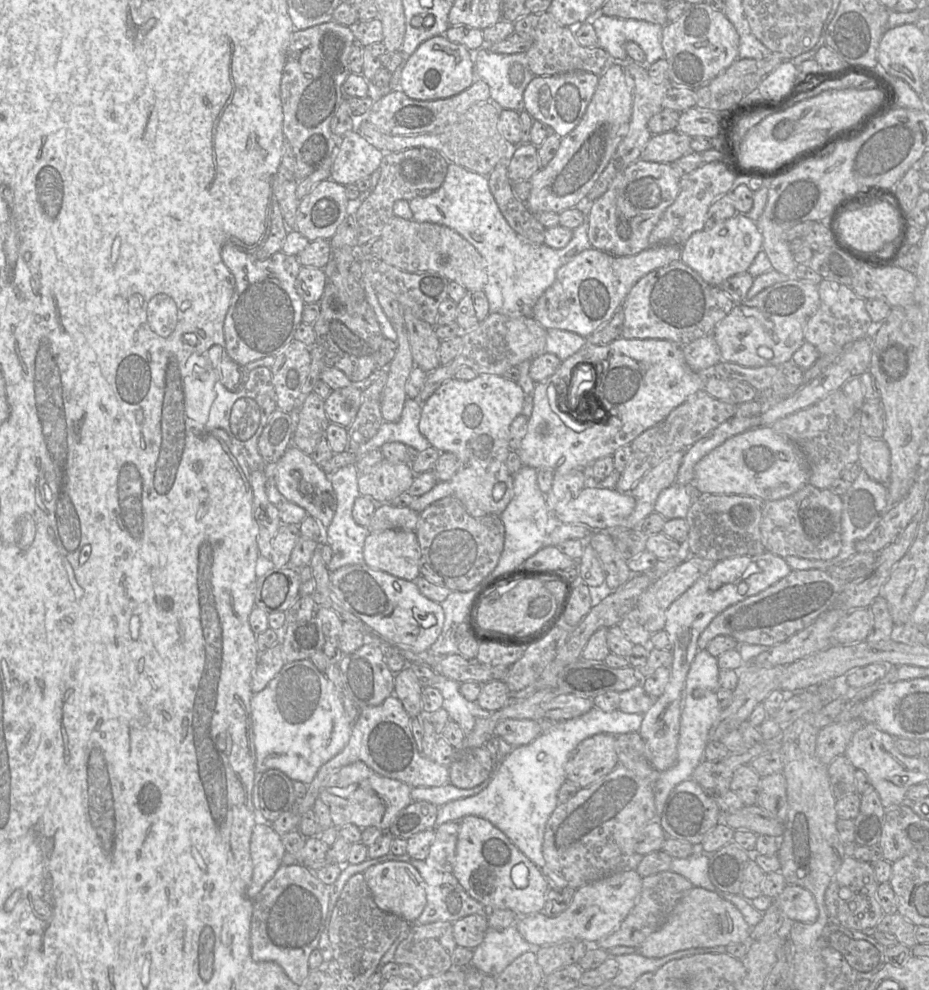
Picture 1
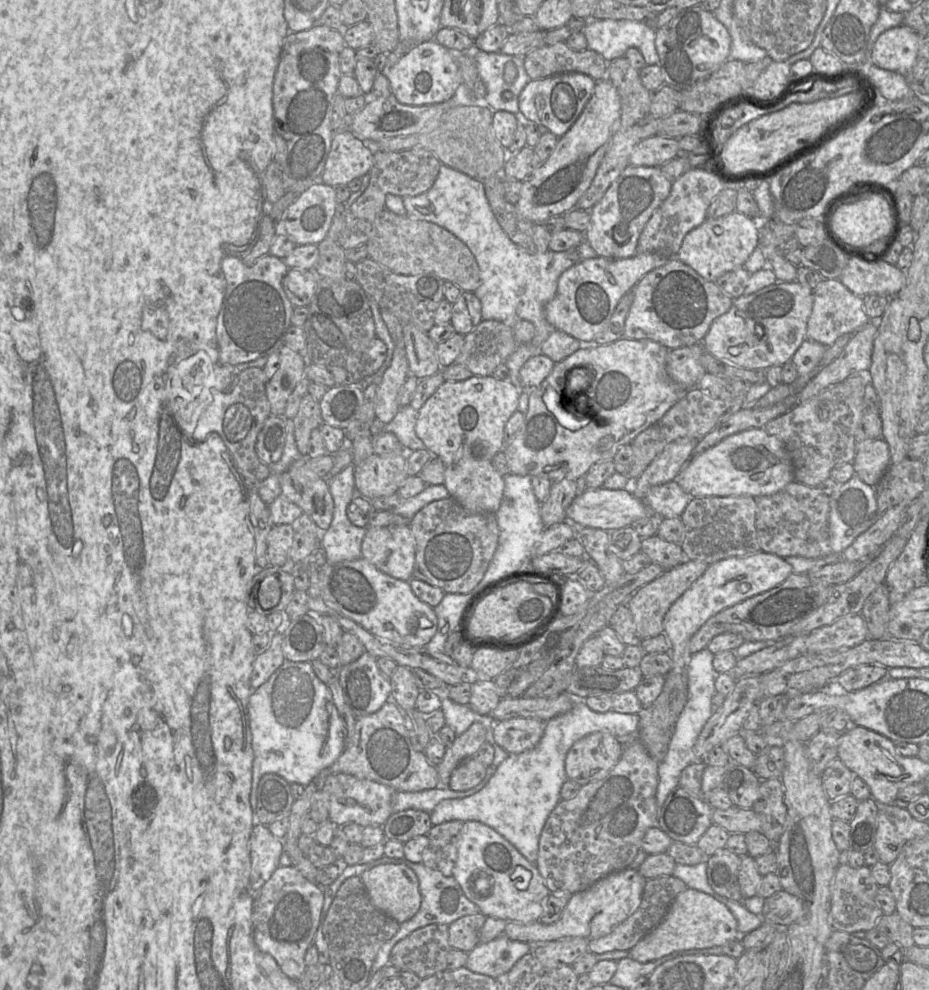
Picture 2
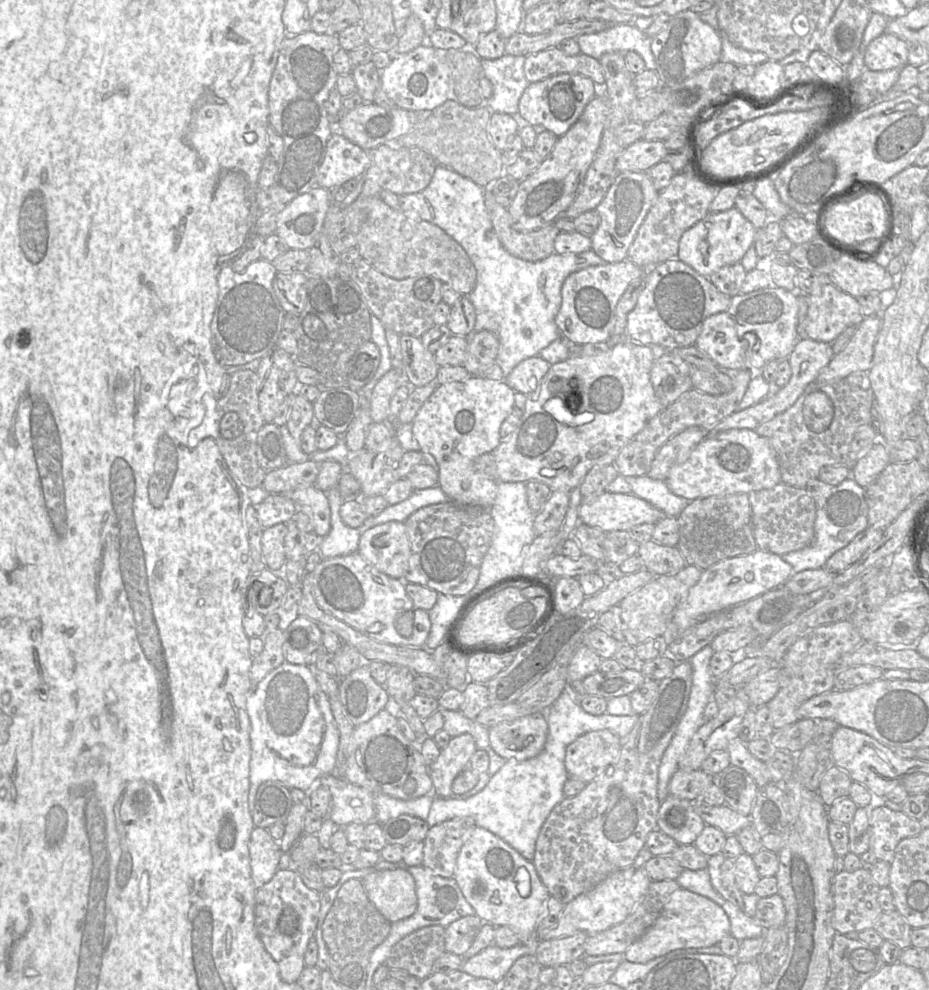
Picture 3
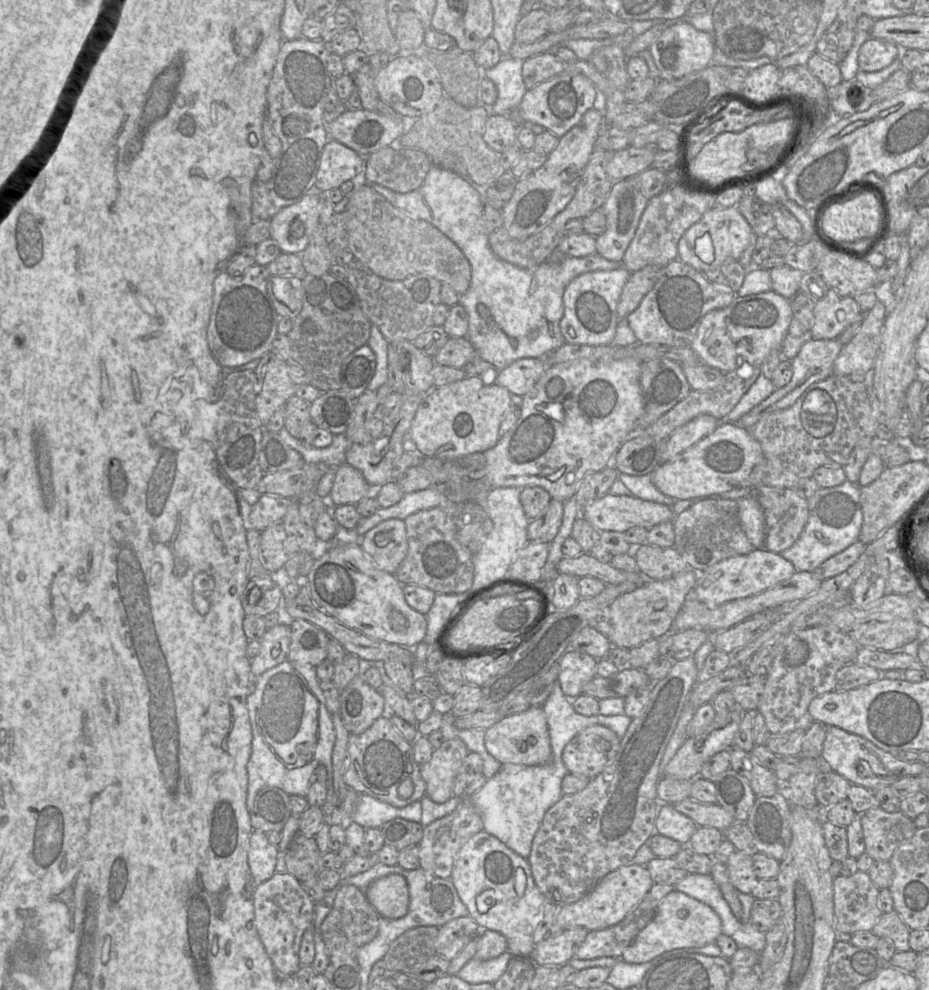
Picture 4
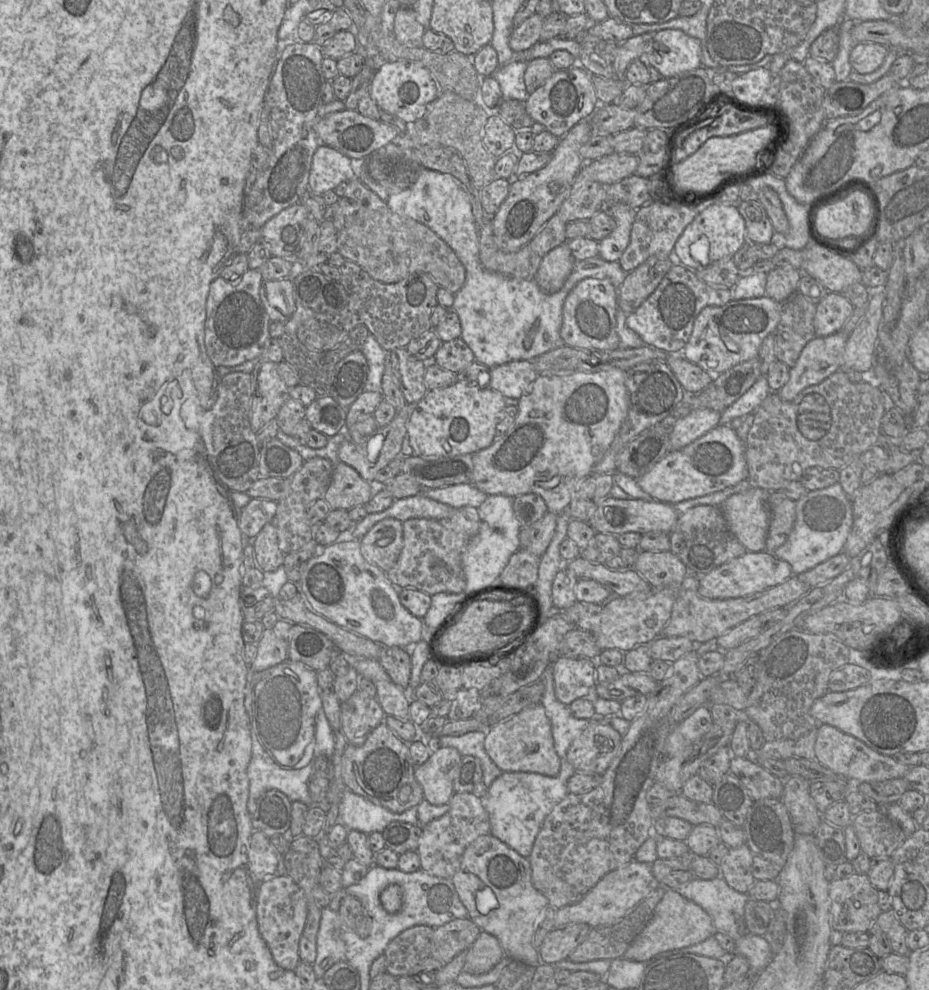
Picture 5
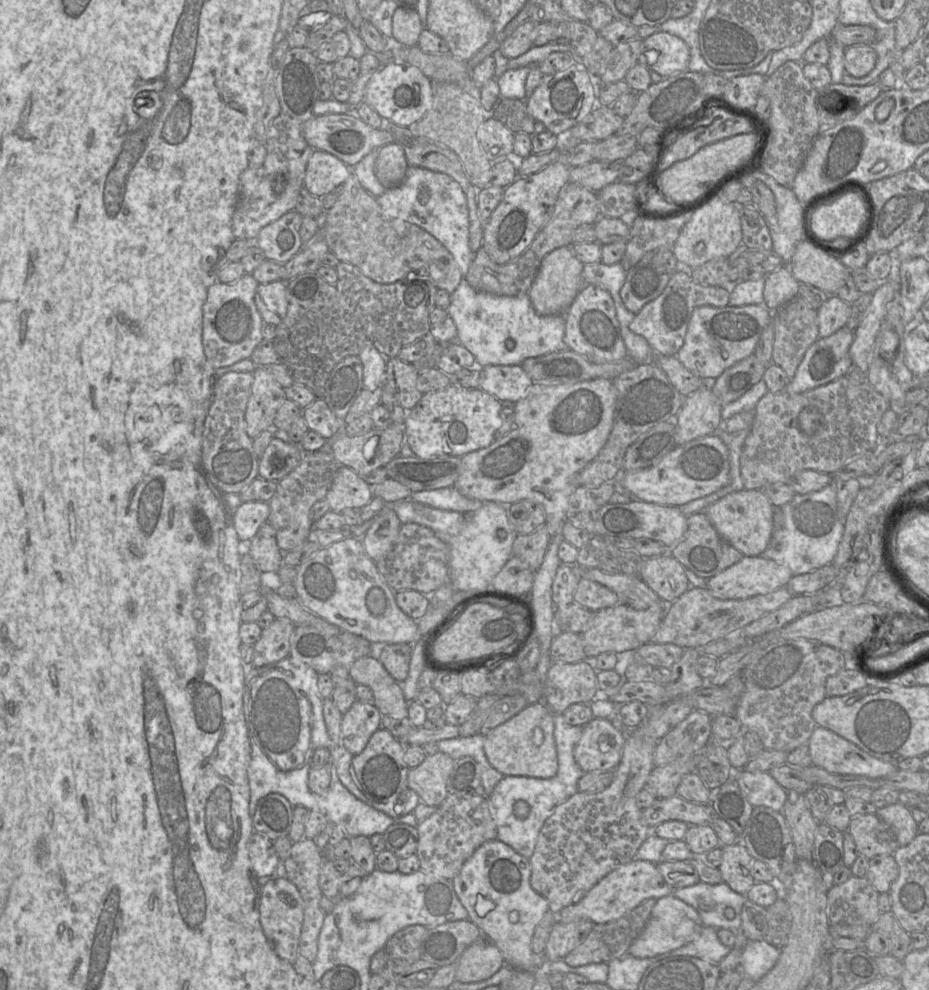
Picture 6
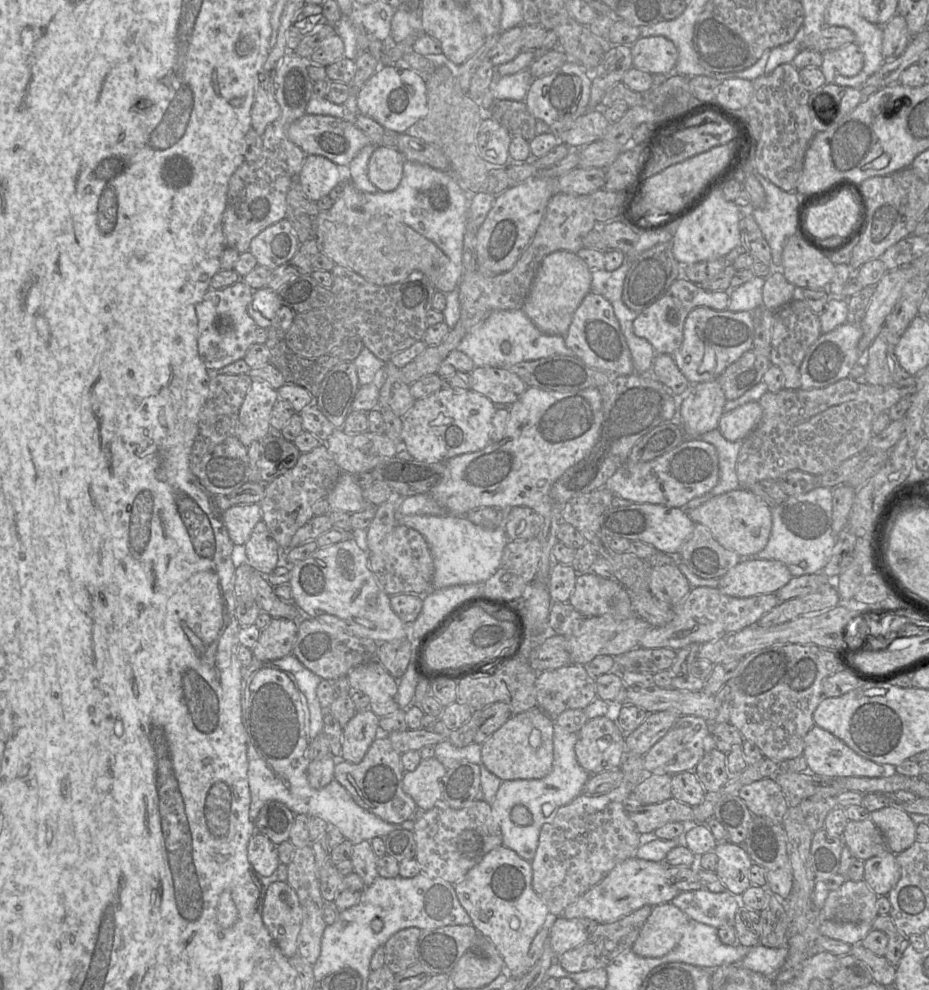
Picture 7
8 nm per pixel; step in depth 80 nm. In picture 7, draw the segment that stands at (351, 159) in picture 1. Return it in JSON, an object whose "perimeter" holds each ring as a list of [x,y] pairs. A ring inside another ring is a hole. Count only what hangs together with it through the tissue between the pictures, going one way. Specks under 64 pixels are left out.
{"perimeter":[[[306,155],[298,175],[298,183],[306,197],[314,202],[341,184],[338,166],[321,155]]]}

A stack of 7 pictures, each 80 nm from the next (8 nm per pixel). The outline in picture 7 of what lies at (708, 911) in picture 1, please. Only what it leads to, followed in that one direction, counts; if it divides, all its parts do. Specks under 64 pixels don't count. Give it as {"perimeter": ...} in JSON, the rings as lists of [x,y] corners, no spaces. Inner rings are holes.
{"perimeter":[[[672,903],[652,908],[631,950],[640,957],[661,957],[669,953],[684,935],[690,918]]]}

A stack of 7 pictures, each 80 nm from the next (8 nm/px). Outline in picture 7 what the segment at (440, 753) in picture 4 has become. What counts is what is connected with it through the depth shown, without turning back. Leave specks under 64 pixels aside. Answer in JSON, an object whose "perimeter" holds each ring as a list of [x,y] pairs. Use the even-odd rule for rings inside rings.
{"perimeter":[[[433,757],[421,760],[414,771],[405,772],[403,790],[414,800],[418,810],[430,810],[441,799],[442,779],[446,771],[441,762]]]}

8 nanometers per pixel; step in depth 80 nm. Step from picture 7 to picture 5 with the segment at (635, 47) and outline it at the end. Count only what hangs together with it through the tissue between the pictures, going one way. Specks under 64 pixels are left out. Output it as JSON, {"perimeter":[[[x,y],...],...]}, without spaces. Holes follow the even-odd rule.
{"perimeter":[[[679,29],[654,33],[644,53],[663,78],[671,78],[701,66],[702,43]]]}

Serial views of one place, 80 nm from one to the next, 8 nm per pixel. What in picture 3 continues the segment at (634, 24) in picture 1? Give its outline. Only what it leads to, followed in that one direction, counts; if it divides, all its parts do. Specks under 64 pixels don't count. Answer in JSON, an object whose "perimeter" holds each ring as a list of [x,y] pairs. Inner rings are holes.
{"perimeter":[[[633,23],[611,24],[606,30],[581,35],[576,40],[582,54],[597,60],[606,53],[634,51],[643,58],[646,69],[657,69],[651,51],[652,38],[639,30]]]}

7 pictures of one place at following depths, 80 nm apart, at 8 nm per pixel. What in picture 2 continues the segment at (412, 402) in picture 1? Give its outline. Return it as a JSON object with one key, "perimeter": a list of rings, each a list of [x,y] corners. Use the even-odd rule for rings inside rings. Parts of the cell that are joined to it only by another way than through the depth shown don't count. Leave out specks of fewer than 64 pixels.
{"perimeter":[[[406,405],[399,409],[396,416],[389,423],[377,423],[377,430],[393,433],[405,451],[422,450],[426,447],[415,431],[417,419],[418,411],[410,405]]]}

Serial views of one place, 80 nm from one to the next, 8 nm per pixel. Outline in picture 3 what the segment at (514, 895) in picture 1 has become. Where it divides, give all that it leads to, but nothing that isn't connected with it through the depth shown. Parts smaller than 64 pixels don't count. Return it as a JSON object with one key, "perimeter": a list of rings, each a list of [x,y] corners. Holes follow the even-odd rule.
{"perimeter":[[[473,826],[459,851],[453,879],[484,923],[509,927],[518,935],[520,944],[534,946],[538,942],[535,928],[550,895],[533,862],[525,859],[504,840],[487,829]]]}

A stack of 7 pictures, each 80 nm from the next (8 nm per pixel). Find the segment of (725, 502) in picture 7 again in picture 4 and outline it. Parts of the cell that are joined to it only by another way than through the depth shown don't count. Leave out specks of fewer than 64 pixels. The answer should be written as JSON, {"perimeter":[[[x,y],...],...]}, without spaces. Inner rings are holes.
{"perimeter":[[[753,495],[737,500],[742,528],[755,549],[762,548],[765,542],[765,518],[763,510]]]}

